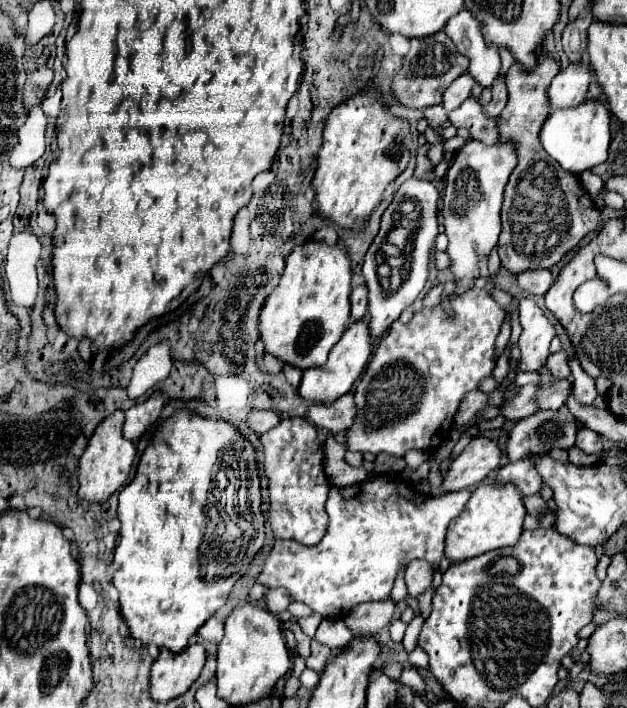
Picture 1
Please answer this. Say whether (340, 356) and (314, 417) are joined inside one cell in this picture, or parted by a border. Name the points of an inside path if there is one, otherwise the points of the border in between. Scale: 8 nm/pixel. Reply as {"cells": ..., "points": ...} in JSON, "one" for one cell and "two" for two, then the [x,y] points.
{"cells":"two","points":[[314,404],[333,404],[335,403],[335,401],[337,401],[337,399],[340,399],[343,395],[349,393],[350,390],[355,389]]}

